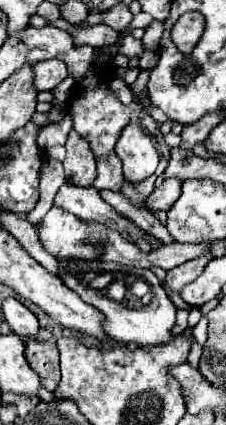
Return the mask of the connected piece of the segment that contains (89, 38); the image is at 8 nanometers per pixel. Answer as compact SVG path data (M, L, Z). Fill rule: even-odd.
M62 17L54 22L48 22L49 25L69 32L75 45L91 45L95 49L101 49L105 45L113 45L119 37L119 31L107 27L107 25L93 25L87 29L76 29Z

